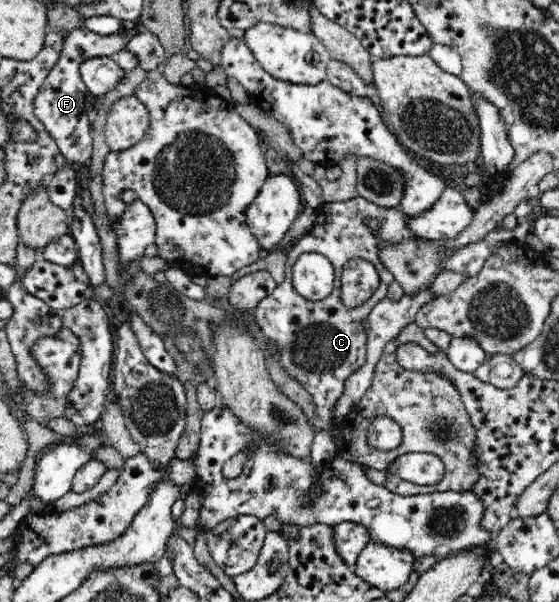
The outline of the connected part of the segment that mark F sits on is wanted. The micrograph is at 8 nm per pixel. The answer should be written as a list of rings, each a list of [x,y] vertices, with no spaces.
[[[125,25],[114,35],[98,35],[88,27],[77,28],[66,35],[58,61],[48,72],[38,95],[34,97],[33,112],[57,143],[58,149],[65,158],[74,163],[84,163],[91,159],[92,137],[90,136],[90,121],[88,111],[91,109],[95,97],[88,92],[87,85],[80,75],[80,63],[94,57],[114,55],[117,51],[125,49],[129,39],[134,37],[130,27]]]

